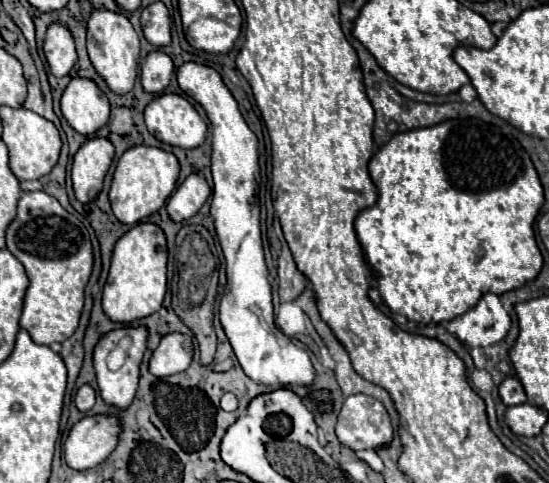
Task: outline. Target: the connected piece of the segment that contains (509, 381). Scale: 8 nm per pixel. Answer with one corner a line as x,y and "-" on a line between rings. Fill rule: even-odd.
505,378
499,386
499,396
503,400
505,406
515,406
515,404
523,404
527,400
525,390
521,386
521,382
517,378

